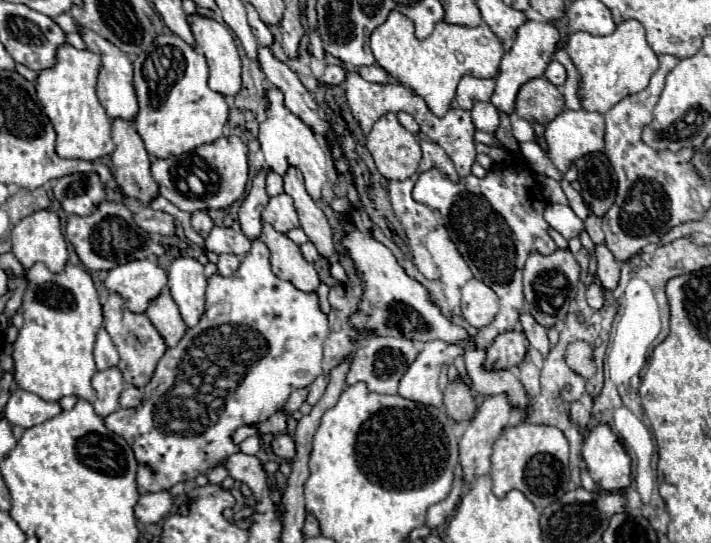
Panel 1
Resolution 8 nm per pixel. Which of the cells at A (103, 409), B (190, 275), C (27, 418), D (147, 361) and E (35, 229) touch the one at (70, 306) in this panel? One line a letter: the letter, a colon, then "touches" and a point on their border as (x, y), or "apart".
A: touches (93, 387)
B: apart
C: touches (35, 394)
D: touches (102, 316)
E: touches (48, 268)

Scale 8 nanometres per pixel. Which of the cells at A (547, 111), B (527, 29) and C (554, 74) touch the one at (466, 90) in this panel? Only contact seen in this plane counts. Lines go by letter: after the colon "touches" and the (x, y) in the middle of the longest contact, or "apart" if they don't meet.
A: apart
B: touches (494, 89)
C: apart

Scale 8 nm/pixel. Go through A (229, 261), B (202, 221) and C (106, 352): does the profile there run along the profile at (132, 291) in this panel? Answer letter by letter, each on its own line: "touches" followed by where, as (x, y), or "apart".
A: apart
B: apart
C: apart

